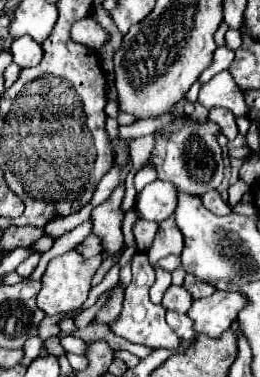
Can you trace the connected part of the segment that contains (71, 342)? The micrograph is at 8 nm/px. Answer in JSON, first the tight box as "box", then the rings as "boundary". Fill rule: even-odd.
{"box":[61,335,87,355],"boundary":[[[73,335],[63,337],[63,339],[61,339],[61,345],[65,347],[65,351],[67,351],[67,353],[79,353],[79,355],[85,355],[83,351],[87,349],[85,341],[81,341],[79,337],[73,337]]]}

